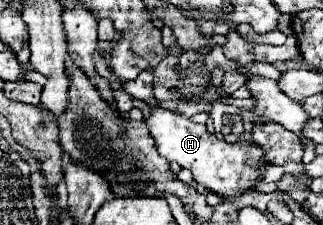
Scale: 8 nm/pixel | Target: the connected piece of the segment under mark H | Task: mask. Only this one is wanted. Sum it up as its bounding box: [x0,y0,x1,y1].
[145,104,263,198]

